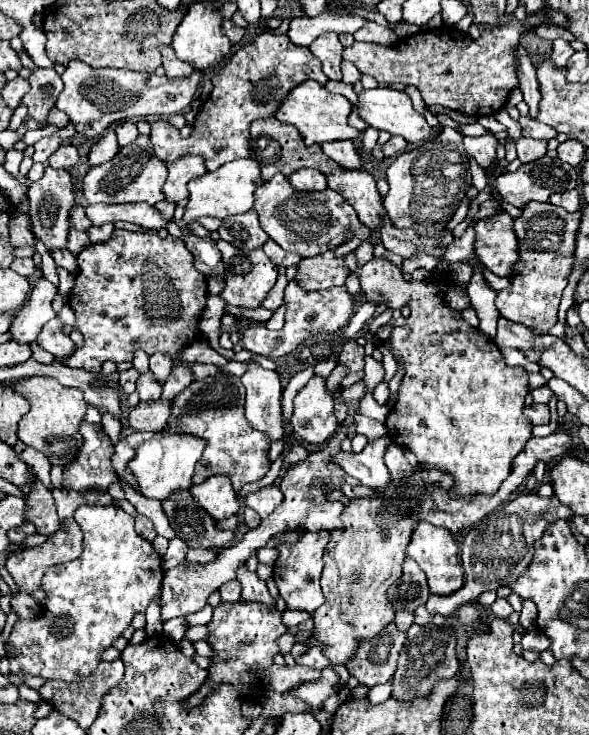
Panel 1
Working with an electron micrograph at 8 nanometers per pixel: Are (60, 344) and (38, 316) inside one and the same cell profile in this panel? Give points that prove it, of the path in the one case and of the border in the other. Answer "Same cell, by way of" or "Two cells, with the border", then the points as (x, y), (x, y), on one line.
Two cells, with the border (37, 340), (37, 337), (40, 335), (41, 329), (45, 326), (45, 323), (48, 323), (51, 319), (54, 319), (56, 316)

